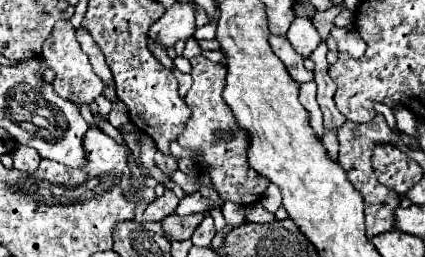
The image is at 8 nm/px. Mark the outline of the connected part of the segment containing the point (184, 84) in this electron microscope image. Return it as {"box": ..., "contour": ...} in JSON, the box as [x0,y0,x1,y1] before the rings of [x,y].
{"box":[171,68,193,98],"contour":[[[173,68],[171,72],[173,72],[173,76],[175,76],[175,78],[177,78],[177,82],[179,82],[179,96],[181,96],[181,98],[185,98],[187,90],[189,90],[189,88],[191,88],[191,84],[193,84],[191,76],[187,76],[187,74],[181,74],[177,68]]]}

